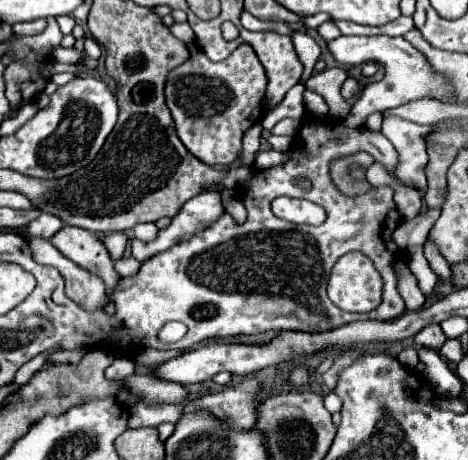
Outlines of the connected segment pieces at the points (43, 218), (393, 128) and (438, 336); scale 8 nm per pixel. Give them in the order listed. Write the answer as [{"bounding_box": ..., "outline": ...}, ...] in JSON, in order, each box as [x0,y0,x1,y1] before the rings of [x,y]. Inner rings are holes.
[{"bounding_box":[7,213,62,239],"outline":[[[42,213],[38,219],[35,219],[30,223],[30,225],[26,225],[26,227],[18,227],[18,228],[7,228],[12,231],[22,234],[22,235],[30,235],[30,237],[42,237],[42,239],[50,239],[54,233],[58,233],[60,229],[62,229],[62,219],[58,219],[58,217],[54,217],[54,215],[50,215],[50,213]]]},{"bounding_box":[382,117,438,191],"outline":[[[386,117],[382,123],[382,133],[392,141],[394,149],[398,151],[398,165],[394,175],[406,183],[412,185],[418,191],[426,189],[426,165],[428,155],[424,147],[424,137],[438,129],[436,125],[416,125],[412,121],[400,119],[400,117]]]},{"bounding_box":[414,325,446,349],"outline":[[[426,325],[424,329],[420,329],[414,337],[414,341],[422,347],[430,347],[430,349],[440,349],[442,343],[446,341],[446,335],[442,333],[440,325]]]}]

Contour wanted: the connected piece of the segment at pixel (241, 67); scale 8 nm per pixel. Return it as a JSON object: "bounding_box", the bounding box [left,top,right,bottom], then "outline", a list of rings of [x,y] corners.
{"bounding_box":[166,45,268,165],"outline":[[[250,45],[238,47],[228,59],[214,63],[206,53],[192,55],[168,75],[166,103],[176,123],[176,133],[186,149],[206,165],[232,165],[242,151],[244,133],[266,115],[264,93],[268,77]]]}

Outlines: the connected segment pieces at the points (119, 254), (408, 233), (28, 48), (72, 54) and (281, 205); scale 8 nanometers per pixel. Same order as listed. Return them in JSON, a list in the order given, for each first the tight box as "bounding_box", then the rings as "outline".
[{"bounding_box":[102,233,128,261],"outline":[[[112,233],[112,235],[104,237],[102,241],[104,241],[104,245],[106,245],[106,249],[110,251],[110,255],[112,255],[112,259],[114,259],[114,261],[116,261],[116,259],[122,259],[122,257],[124,257],[126,241],[128,241],[128,237],[126,237],[124,233]]]},{"bounding_box":[393,209,440,296],"outline":[[[428,209],[409,221],[404,221],[393,233],[393,241],[398,247],[406,250],[406,263],[418,279],[419,287],[425,296],[434,293],[437,276],[431,270],[424,257],[423,245],[431,228],[440,216],[438,209]]]},{"bounding_box":[6,17,62,109],"outline":[[[50,17],[46,29],[40,35],[34,35],[34,37],[16,37],[14,35],[14,39],[16,41],[12,45],[14,47],[12,55],[18,57],[18,63],[12,63],[12,65],[6,67],[6,97],[8,97],[8,101],[10,101],[12,107],[20,109],[22,105],[26,105],[28,101],[32,101],[44,89],[46,79],[40,73],[40,63],[50,59],[52,47],[56,47],[60,43],[60,39],[62,39],[62,31],[60,31],[56,19]]]},{"bounding_box":[52,47,84,64],"outline":[[[56,47],[52,52],[52,58],[63,64],[77,64],[80,59],[83,59],[84,52],[77,51],[74,47],[64,48]]]},{"bounding_box":[272,197,326,225],"outline":[[[276,197],[272,203],[272,213],[280,219],[292,223],[306,223],[306,225],[319,225],[326,219],[325,210],[315,203],[308,203],[304,199],[292,197]]]}]

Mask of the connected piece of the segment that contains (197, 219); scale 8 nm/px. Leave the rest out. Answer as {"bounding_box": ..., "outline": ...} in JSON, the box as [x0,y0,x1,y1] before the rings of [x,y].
{"bounding_box":[132,191,224,263],"outline":[[[216,191],[202,193],[194,199],[190,199],[182,207],[180,215],[174,217],[170,227],[166,227],[158,233],[156,241],[144,243],[144,241],[134,239],[132,241],[132,253],[140,263],[144,263],[162,251],[166,251],[166,249],[170,249],[182,241],[192,239],[194,235],[204,231],[208,225],[218,221],[222,215],[224,215],[224,205],[222,205],[220,193],[216,193]]]}

